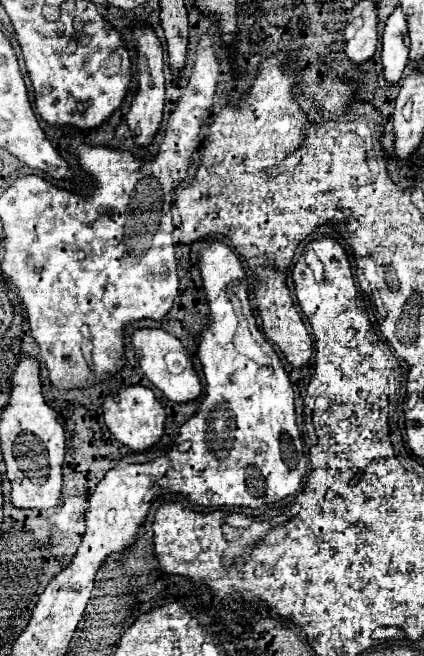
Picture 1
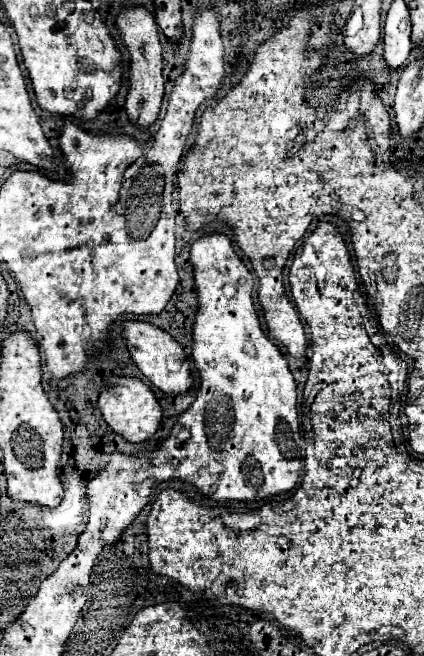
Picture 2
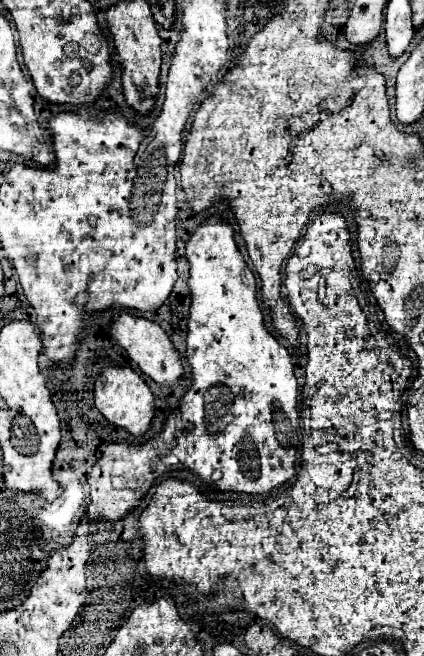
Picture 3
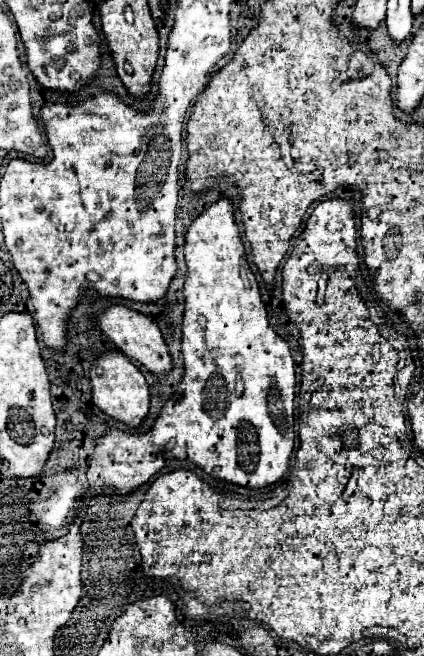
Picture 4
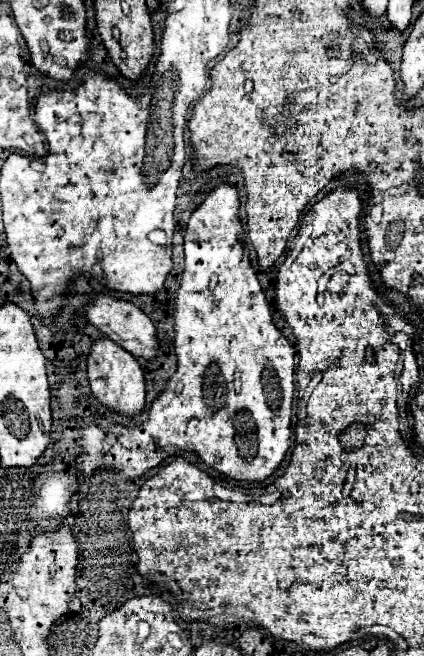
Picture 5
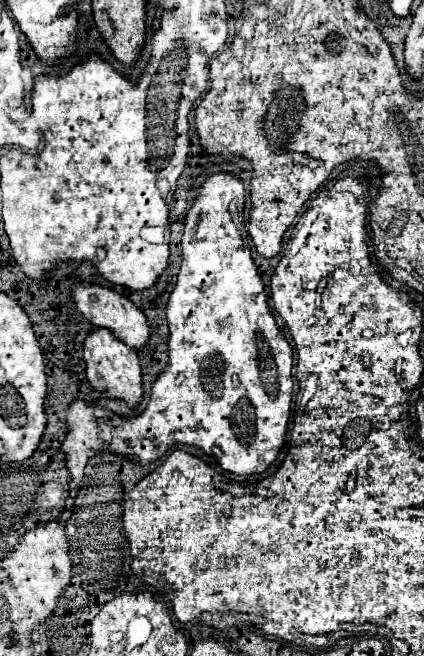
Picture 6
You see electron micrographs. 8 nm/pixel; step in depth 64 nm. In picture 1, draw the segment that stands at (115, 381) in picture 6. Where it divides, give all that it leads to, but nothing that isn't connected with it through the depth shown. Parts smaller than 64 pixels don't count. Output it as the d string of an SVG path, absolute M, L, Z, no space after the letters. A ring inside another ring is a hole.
M128 386L118 394L110 394L104 398L104 420L108 430L120 444L124 444L132 452L146 452L164 436L166 412L150 388Z

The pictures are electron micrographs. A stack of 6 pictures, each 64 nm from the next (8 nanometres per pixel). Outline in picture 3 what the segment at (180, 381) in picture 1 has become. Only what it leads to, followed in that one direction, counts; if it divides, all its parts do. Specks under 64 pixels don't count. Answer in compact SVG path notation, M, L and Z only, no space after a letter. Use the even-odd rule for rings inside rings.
M120 314L110 328L110 334L118 340L118 344L128 352L130 360L134 360L138 364L138 368L150 376L154 382L162 384L162 386L176 386L182 378L184 378L184 368L182 368L182 360L178 350L174 348L172 340L168 338L168 334L154 322L140 318L140 316L132 316L132 314Z

